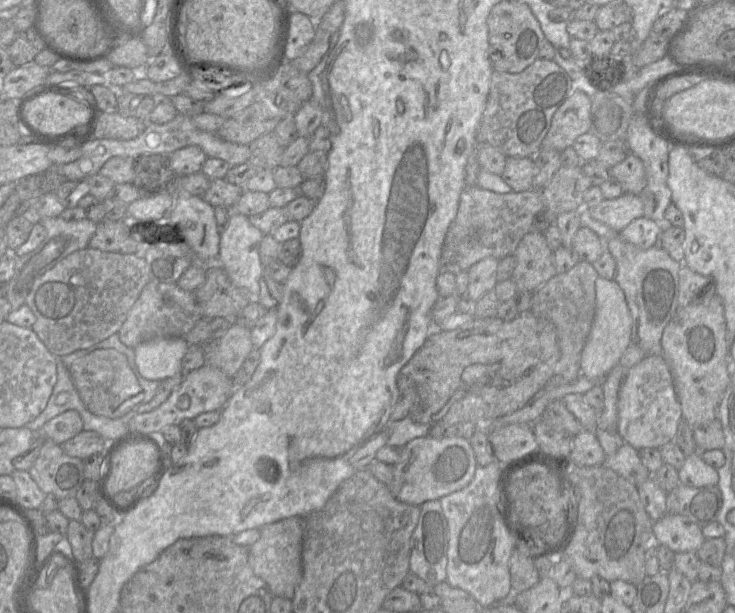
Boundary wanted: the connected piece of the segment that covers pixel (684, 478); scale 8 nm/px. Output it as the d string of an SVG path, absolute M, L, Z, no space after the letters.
M697 452L685 458L684 464L678 470L680 485L688 487L705 487L718 484L718 471L708 465Z

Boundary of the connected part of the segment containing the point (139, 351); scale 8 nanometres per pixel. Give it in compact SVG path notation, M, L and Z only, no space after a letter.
M160 337L139 343L134 348L140 374L148 380L165 380L183 374L182 359L188 350L185 338Z

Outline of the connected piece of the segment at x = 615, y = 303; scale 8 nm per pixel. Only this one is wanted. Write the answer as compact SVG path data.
M598 277L596 287L595 318L581 355L581 373L590 381L604 379L619 363L632 342L632 318L621 287L614 279Z

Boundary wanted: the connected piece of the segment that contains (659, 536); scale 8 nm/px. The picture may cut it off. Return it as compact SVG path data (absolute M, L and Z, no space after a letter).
M666 513L653 523L653 543L665 545L675 553L696 553L704 540L702 528L679 513Z

